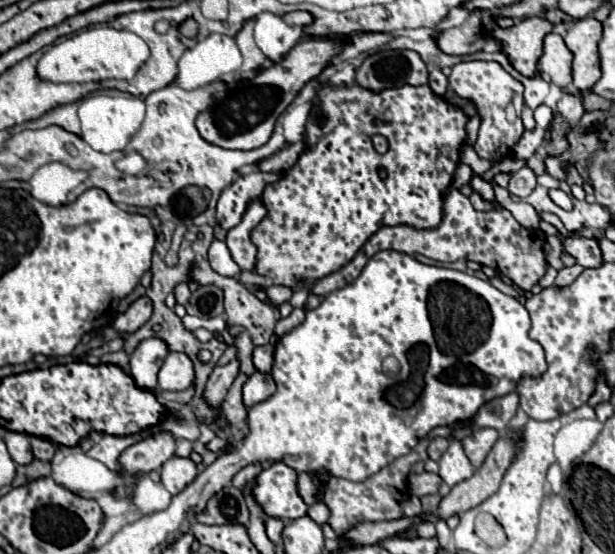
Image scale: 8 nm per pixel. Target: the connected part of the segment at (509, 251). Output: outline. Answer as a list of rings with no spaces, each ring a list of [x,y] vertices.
[[[449,187],[443,195],[443,219],[435,229],[415,229],[409,225],[395,225],[395,227],[381,227],[377,233],[373,233],[367,243],[359,249],[359,253],[343,265],[339,271],[321,277],[309,285],[309,291],[313,295],[329,295],[353,279],[359,277],[361,269],[367,265],[369,257],[373,257],[381,249],[395,249],[401,253],[421,253],[433,261],[459,261],[459,259],[471,259],[479,265],[487,265],[491,269],[497,269],[499,273],[507,275],[517,287],[531,291],[531,287],[543,277],[547,269],[547,259],[543,253],[543,241],[539,235],[531,233],[523,225],[515,221],[515,217],[507,209],[491,209],[491,211],[475,211],[473,205],[465,195],[461,195],[457,189]]]

